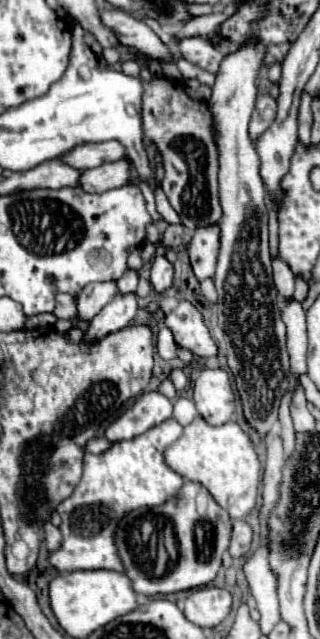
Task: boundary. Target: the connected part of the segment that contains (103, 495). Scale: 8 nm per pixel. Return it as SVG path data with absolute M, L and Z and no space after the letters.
M167 419L147 433L129 441L117 441L101 455L85 453L83 477L73 495L65 499L57 513L61 515L63 547L53 551L49 563L59 571L85 571L85 569L111 569L123 571L119 553L115 551L115 527L119 519L139 507L157 507L173 499L183 487L185 479L175 473L163 459L165 449L183 435L183 427L175 419Z

